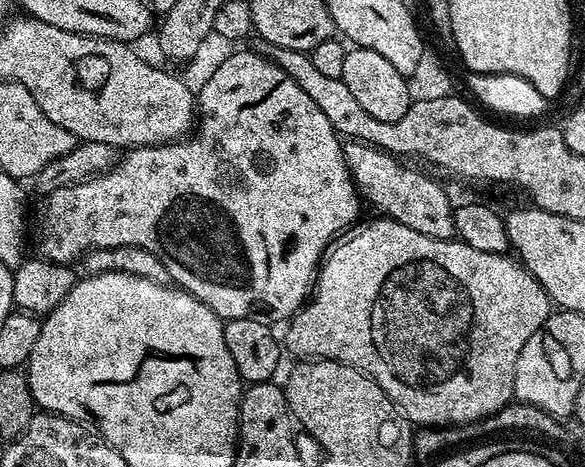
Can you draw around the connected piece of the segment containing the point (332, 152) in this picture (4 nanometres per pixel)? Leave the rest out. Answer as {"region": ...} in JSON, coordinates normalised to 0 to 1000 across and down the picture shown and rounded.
{"region":[[[443,109],[395,113],[356,161],[347,193],[338,193],[337,266],[325,289],[291,302],[285,310],[229,313],[215,321],[181,370],[168,370],[150,388],[104,400],[79,415],[60,456],[60,473],[56,465],[50,507],[51,514],[60,514],[60,533],[67,540],[62,544],[72,557],[96,559],[99,567],[113,570],[133,561],[156,533],[198,533],[232,525],[268,546],[268,555],[282,563],[282,580],[289,580],[294,604],[318,627],[328,627],[337,640],[344,640],[344,649],[356,653],[383,690],[438,675],[463,692],[484,685],[489,690],[526,642],[542,578],[568,522],[566,507],[578,510],[585,490],[598,493],[614,465],[617,415],[609,405],[593,345],[586,338],[586,313],[588,304],[562,263],[562,255],[556,255],[556,246],[542,231],[542,221],[535,221],[535,212],[528,212],[528,203],[521,203],[521,195],[515,195],[515,186],[508,186],[508,178],[501,178],[501,169],[494,169],[494,161],[487,161],[487,152],[480,152],[480,143],[474,143],[468,131],[458,131]]]}

